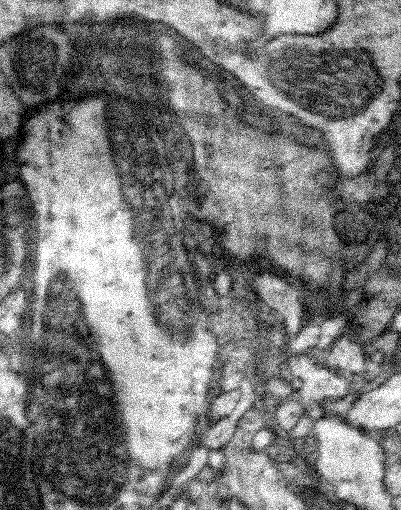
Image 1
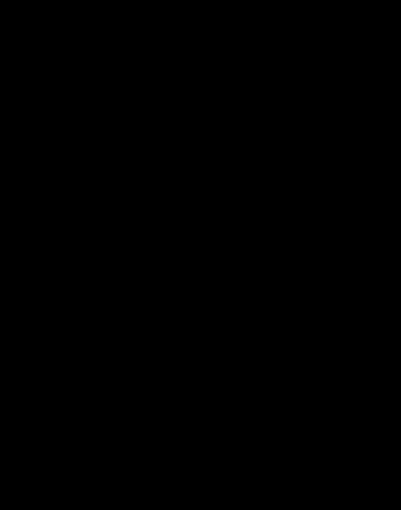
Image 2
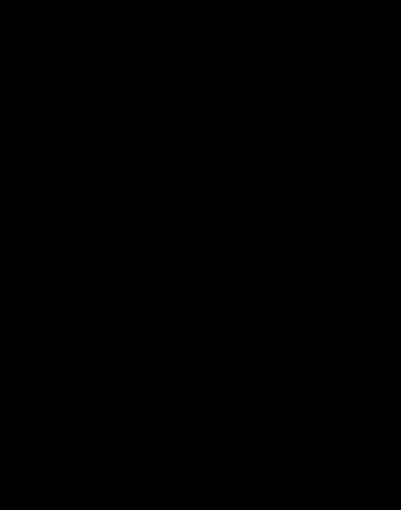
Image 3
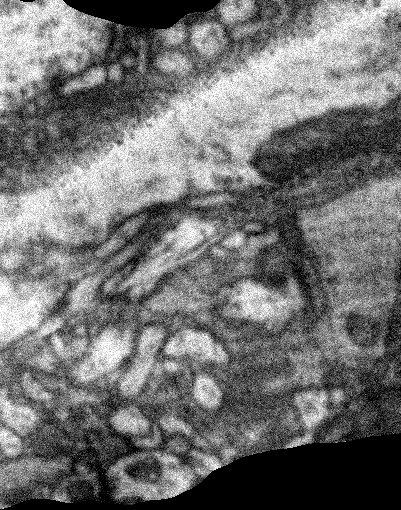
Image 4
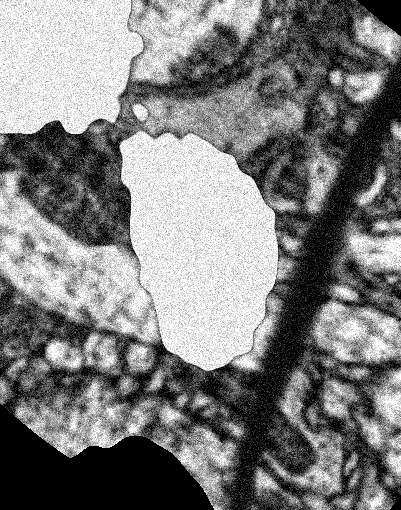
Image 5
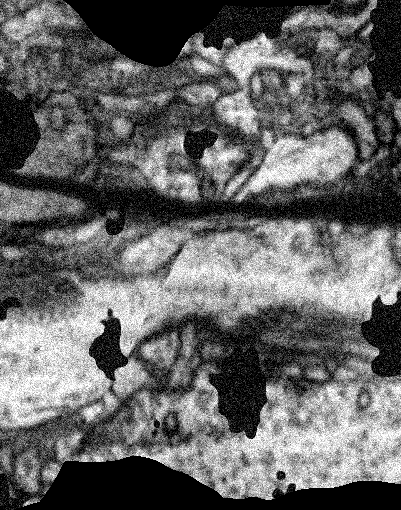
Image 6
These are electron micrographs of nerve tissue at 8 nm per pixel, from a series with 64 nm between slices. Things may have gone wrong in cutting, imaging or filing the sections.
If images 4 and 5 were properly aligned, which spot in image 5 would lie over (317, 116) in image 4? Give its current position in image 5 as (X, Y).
(83, 241)

